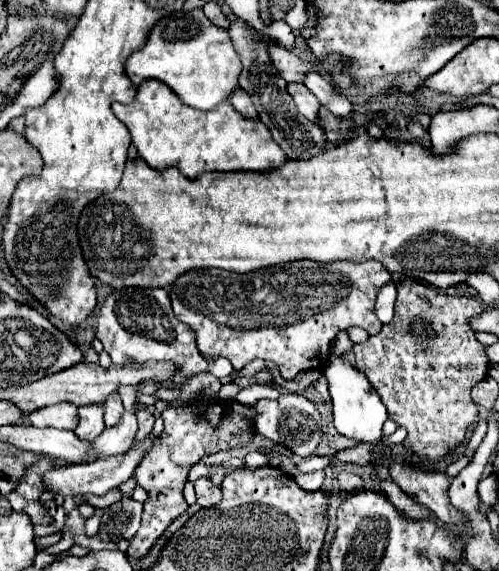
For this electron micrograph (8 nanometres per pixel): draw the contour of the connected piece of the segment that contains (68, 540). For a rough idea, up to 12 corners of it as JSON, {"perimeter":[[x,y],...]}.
{"perimeter":[[71,532],[62,534],[61,540],[46,553],[57,555],[69,550],[74,545],[74,535]]}

